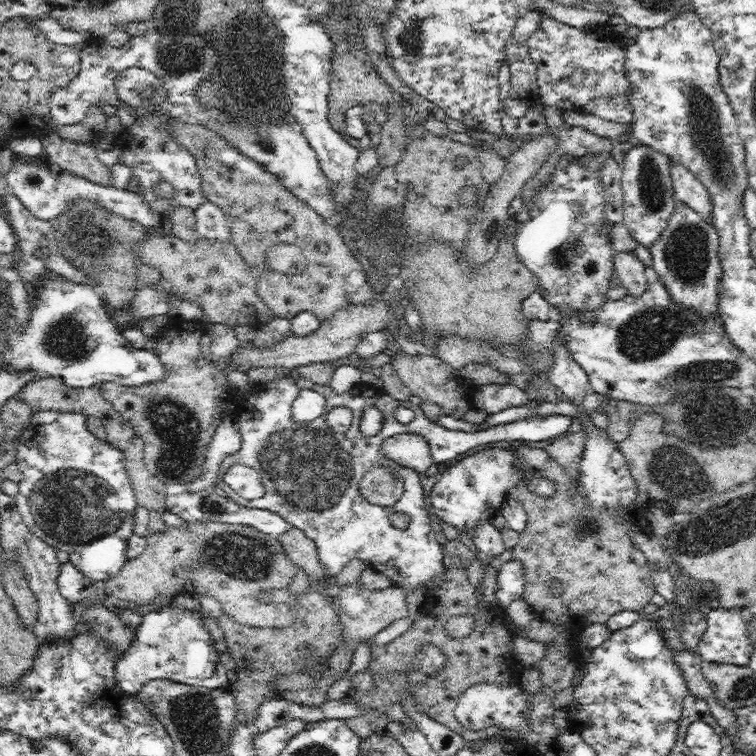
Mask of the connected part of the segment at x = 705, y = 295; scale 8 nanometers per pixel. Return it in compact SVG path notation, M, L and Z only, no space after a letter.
M684 203L676 208L662 231L660 238L649 247L652 254L652 268L668 289L674 302L693 308L704 318L719 318L718 284L723 276L720 265L719 236L713 223L692 211Z

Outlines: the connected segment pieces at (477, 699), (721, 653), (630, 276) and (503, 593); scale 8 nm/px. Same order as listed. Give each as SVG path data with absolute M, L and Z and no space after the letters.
M478 682L470 686L462 695L457 698L454 714L457 721L465 728L473 731L498 726L501 730L518 732L523 737L528 728L530 720L522 712L529 707L529 694L521 689L521 686L510 684L491 684L490 682Z
M740 608L712 609L706 615L707 628L697 653L706 661L747 665L753 645L747 632L748 620Z
M616 252L614 259L615 276L632 296L642 296L647 288L647 267L633 252Z
M512 560L502 564L497 574L496 598L499 606L506 610L507 606L517 598L525 589L525 572L519 560Z

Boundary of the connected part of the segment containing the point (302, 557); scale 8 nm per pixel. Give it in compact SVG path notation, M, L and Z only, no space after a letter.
M291 526L282 536L278 536L280 543L284 545L286 556L297 568L302 568L310 581L331 581L328 574L324 574L324 567L320 565L316 545L311 538L306 536L299 528Z

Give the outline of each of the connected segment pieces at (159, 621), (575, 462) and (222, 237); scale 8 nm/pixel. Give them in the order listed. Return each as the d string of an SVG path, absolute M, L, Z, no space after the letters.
M165 605L156 612L143 615L141 624L137 626L135 640L116 661L114 679L118 687L130 695L138 694L144 684L158 679L206 689L227 687L227 669L221 663L201 613L203 612L190 612L187 609Z
M581 430L562 438L554 437L552 443L545 446L548 454L565 468L566 474L571 478L571 484L578 483L584 444L586 444L586 433Z
M209 201L200 204L195 211L197 236L200 239L218 240L221 243L230 241L231 232L228 218L223 211Z

